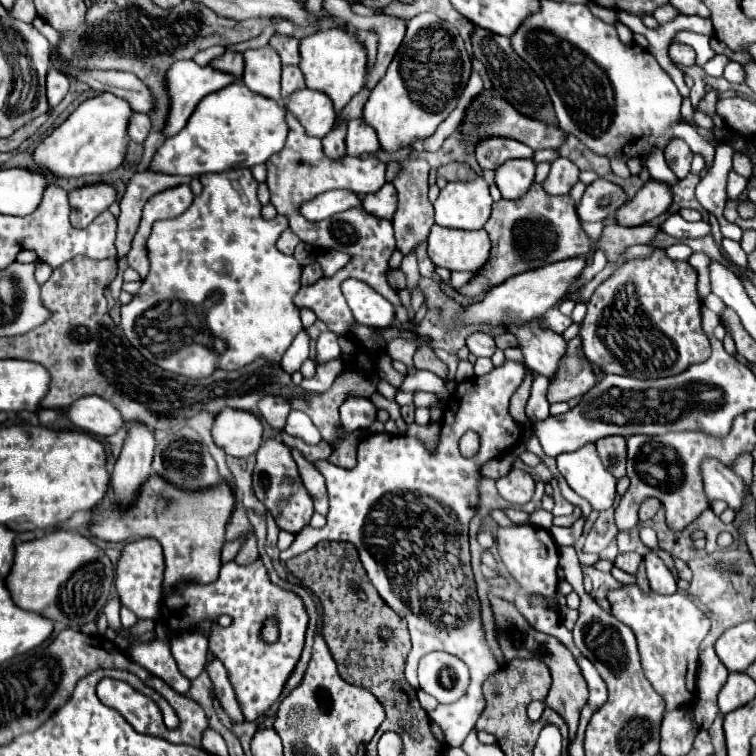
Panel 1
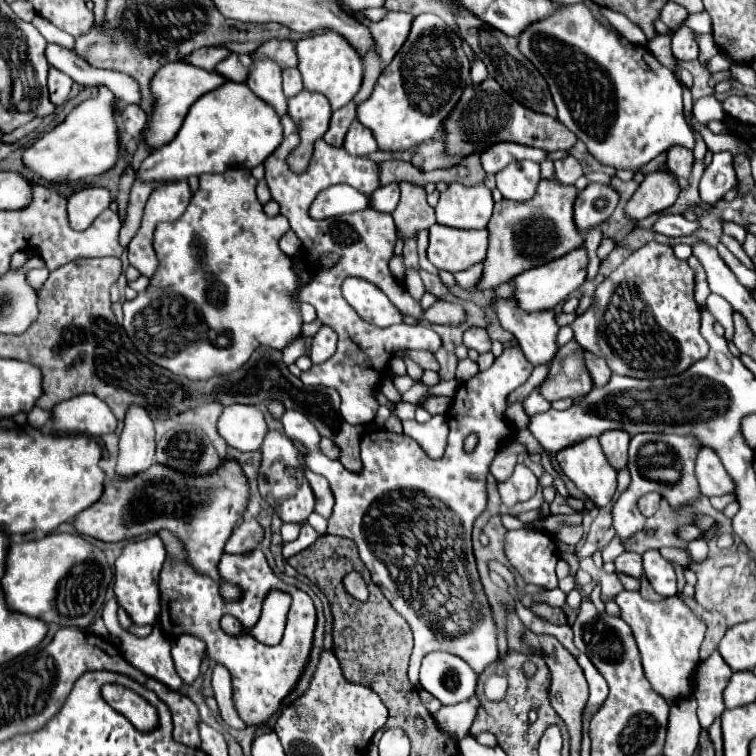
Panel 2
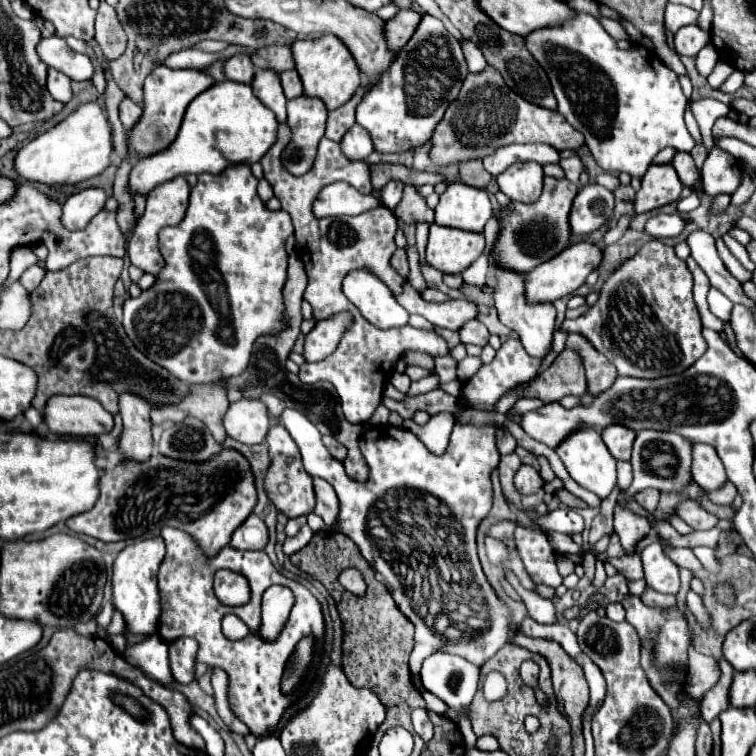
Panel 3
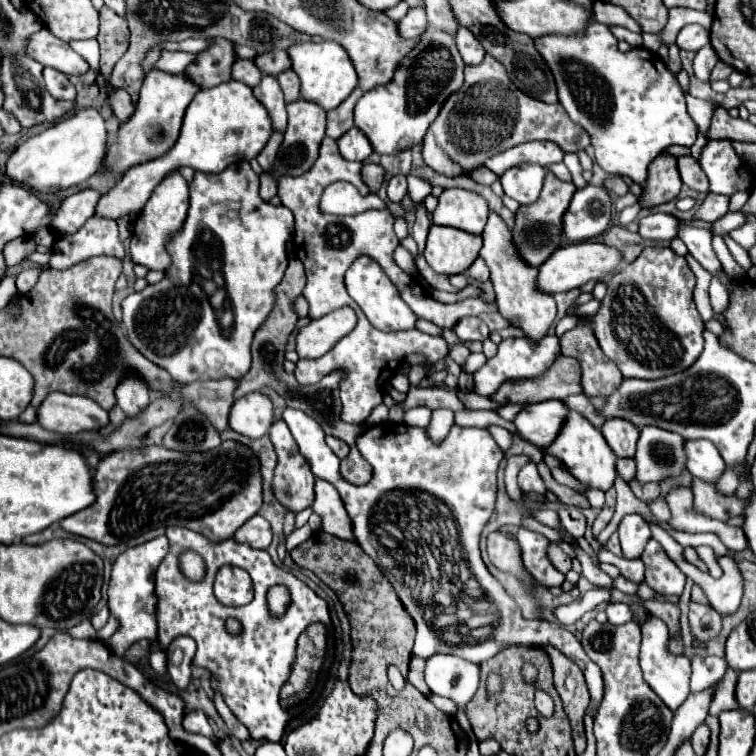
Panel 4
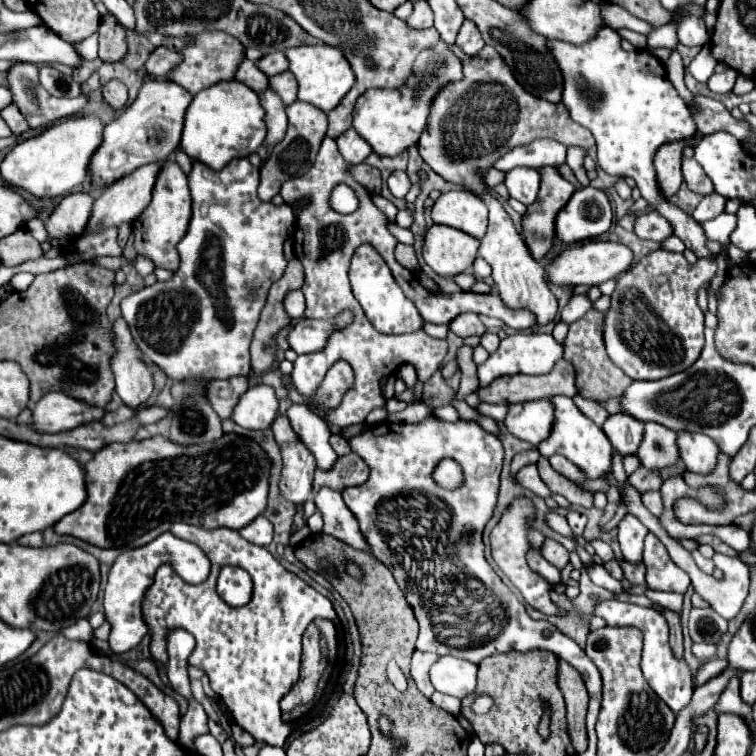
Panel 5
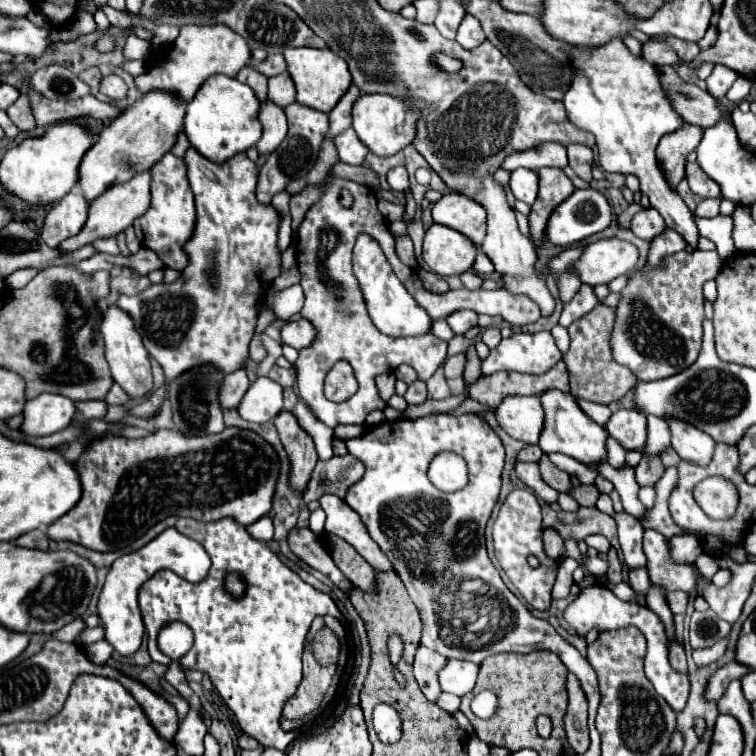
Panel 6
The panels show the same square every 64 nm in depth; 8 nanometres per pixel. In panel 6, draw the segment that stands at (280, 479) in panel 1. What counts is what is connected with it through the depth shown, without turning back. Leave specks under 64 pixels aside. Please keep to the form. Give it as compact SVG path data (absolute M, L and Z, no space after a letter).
M282 410L276 420L274 420L280 440L290 456L292 462L292 484L300 490L306 488L306 482L310 480L310 474L318 462L318 454L316 454L316 446L312 436L300 428L296 416L288 410Z

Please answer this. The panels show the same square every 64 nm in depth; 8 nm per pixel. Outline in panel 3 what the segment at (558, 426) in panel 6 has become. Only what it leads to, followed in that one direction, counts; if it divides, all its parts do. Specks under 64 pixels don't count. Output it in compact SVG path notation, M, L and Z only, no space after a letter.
M582 426L576 432L568 434L556 448L556 454L564 462L568 474L574 482L578 482L582 488L598 494L600 498L606 498L612 488L616 486L616 460L608 452L600 432L596 432L592 426Z

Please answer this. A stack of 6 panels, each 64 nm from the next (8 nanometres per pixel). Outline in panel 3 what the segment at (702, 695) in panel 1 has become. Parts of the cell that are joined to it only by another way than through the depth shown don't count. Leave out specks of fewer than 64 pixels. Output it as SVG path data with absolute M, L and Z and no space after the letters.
M722 658L720 670L722 670L722 676L720 676L718 684L702 696L700 718L704 722L712 722L718 716L718 712L724 712L724 710L730 708L728 694L730 694L730 686L732 686L732 678L734 678L734 668Z

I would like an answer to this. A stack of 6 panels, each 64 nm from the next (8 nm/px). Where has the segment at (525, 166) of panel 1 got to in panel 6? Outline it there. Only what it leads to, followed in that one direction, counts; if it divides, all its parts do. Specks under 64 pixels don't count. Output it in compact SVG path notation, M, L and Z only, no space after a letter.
M516 168L510 178L510 190L516 196L516 200L522 200L526 204L532 204L538 196L538 176L534 170L528 168Z

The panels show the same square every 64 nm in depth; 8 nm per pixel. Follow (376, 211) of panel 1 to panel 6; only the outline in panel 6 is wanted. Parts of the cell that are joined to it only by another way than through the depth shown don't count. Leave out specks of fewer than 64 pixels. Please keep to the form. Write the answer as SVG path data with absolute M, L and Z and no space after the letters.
M396 166L388 172L388 184L392 190L404 192L408 188L408 172L404 166Z

